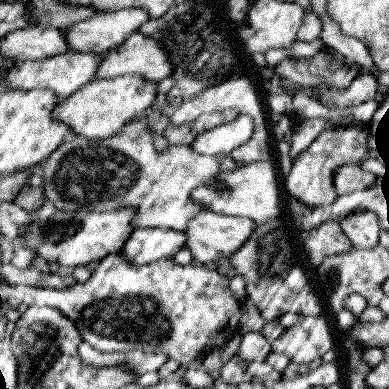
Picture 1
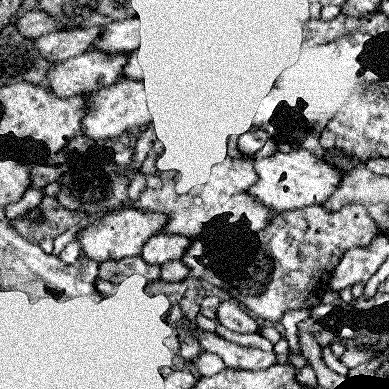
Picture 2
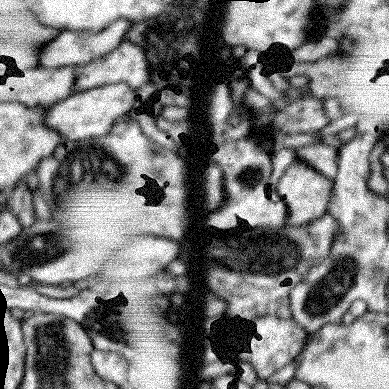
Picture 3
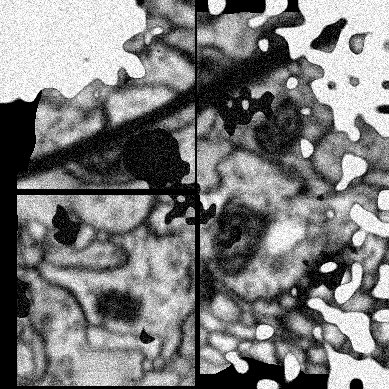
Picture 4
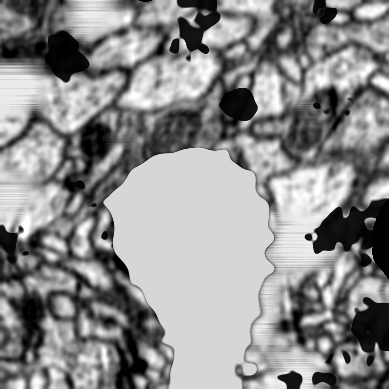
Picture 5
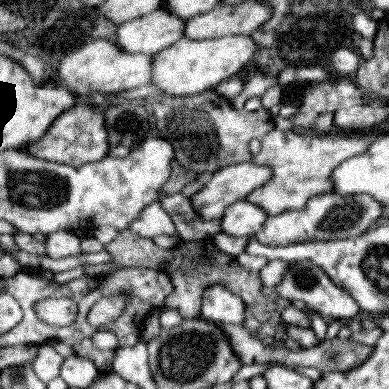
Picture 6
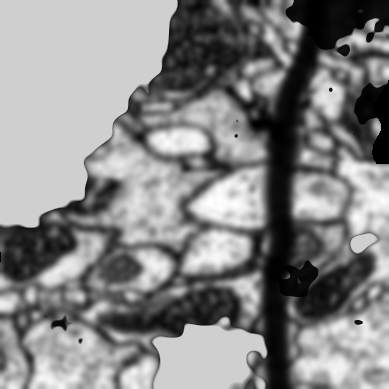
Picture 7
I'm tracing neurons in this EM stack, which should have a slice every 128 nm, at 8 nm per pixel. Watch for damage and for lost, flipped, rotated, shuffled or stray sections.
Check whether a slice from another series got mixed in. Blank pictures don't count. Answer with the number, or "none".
none

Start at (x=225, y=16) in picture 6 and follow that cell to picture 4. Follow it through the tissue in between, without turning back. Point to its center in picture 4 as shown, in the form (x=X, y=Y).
(x=161, y=65)

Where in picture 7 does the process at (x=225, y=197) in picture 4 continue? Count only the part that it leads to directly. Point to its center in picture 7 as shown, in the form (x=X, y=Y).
(x=217, y=253)

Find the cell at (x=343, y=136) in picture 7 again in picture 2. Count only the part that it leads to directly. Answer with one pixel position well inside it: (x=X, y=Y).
(x=287, y=268)

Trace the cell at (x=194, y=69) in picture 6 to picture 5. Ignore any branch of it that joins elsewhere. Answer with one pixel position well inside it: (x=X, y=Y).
(x=154, y=84)

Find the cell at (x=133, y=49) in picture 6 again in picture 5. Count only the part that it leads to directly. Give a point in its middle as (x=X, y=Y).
(x=128, y=49)

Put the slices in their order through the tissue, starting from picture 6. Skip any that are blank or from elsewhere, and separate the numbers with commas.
6, 5, 2, 4, 1, 3, 7

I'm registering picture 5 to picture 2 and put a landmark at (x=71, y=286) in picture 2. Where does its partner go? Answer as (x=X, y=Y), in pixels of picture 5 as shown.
(x=82, y=276)

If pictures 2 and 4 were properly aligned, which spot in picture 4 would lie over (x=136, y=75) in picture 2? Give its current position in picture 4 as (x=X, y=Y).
(x=167, y=74)

